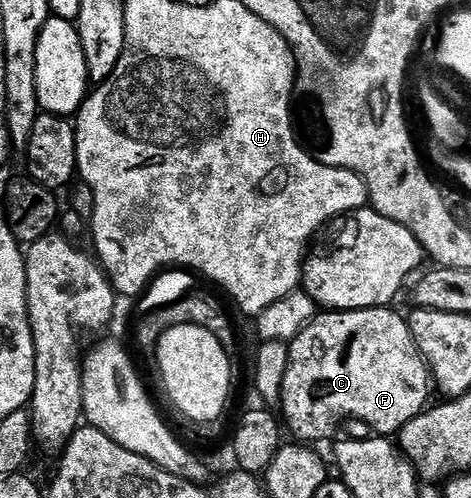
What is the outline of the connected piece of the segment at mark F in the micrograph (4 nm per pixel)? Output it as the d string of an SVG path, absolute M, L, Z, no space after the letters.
M379 307L326 311L313 317L317 322L323 322L327 330L343 330L343 338L347 338L347 342L335 342L335 346L355 346L355 366L363 366L363 418L359 424L367 428L373 427L372 431L379 436L396 435L404 424L426 409L429 392L431 393L430 370L420 356L407 319L402 313L399 315L393 311L390 307Z

